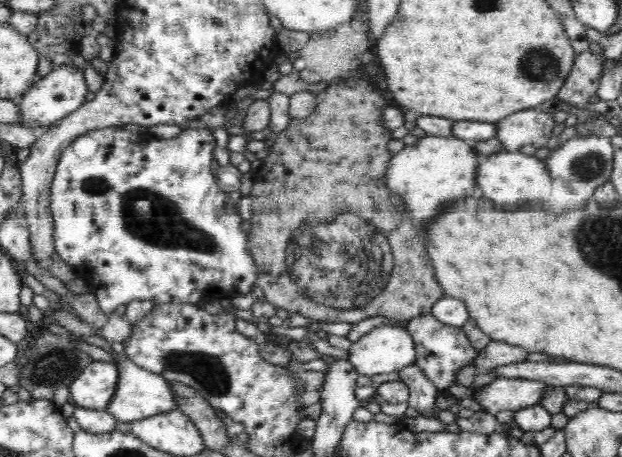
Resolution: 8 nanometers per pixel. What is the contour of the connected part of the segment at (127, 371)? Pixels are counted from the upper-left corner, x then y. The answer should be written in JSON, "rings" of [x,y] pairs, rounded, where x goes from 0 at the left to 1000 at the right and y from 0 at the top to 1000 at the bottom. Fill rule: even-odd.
{"rings":[[[69,702],[66,709],[68,713],[76,713],[74,722],[87,729],[87,733],[109,740],[113,746],[125,746],[125,740],[129,740],[130,746],[140,746],[145,755],[154,755],[154,759],[161,759],[180,777],[180,783],[183,783],[182,794],[188,801],[190,812],[193,814],[195,834],[188,851],[188,862],[183,864],[182,877],[177,880],[167,897],[183,912],[190,926],[222,921],[235,912],[265,906],[268,899],[286,895],[286,884],[283,884],[285,869],[281,869],[278,842],[275,842],[272,834],[264,829],[260,821],[254,821],[252,816],[223,803],[219,794],[212,794],[199,772],[185,772],[180,757],[175,755],[175,748],[172,748],[169,740],[153,733],[138,742],[116,731],[116,726],[109,726],[106,718],[92,709],[71,709]]]}

